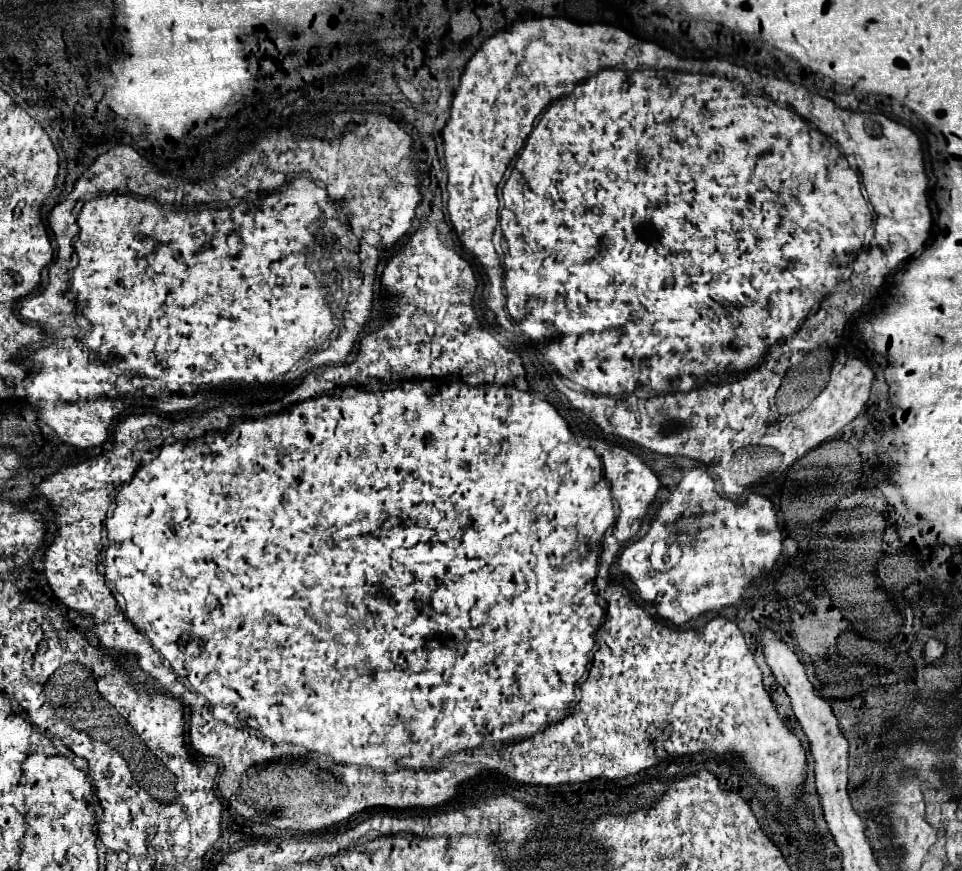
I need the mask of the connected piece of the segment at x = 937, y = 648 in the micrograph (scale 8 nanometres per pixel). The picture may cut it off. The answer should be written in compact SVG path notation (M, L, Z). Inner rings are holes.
M928 639L926 647L924 647L924 653L926 653L926 661L936 661L944 653L944 645L936 639Z

